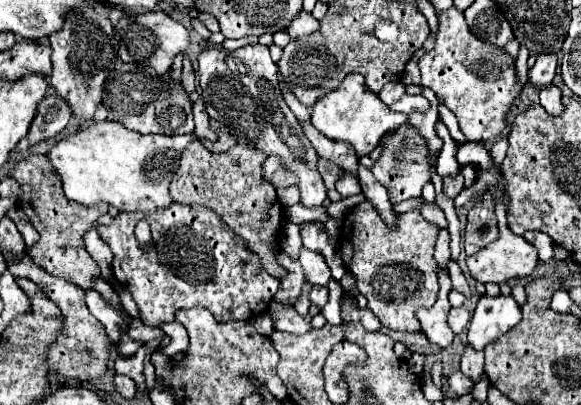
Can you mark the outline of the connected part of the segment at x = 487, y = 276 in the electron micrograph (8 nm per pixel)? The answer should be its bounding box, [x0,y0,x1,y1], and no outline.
[467,189,539,283]

